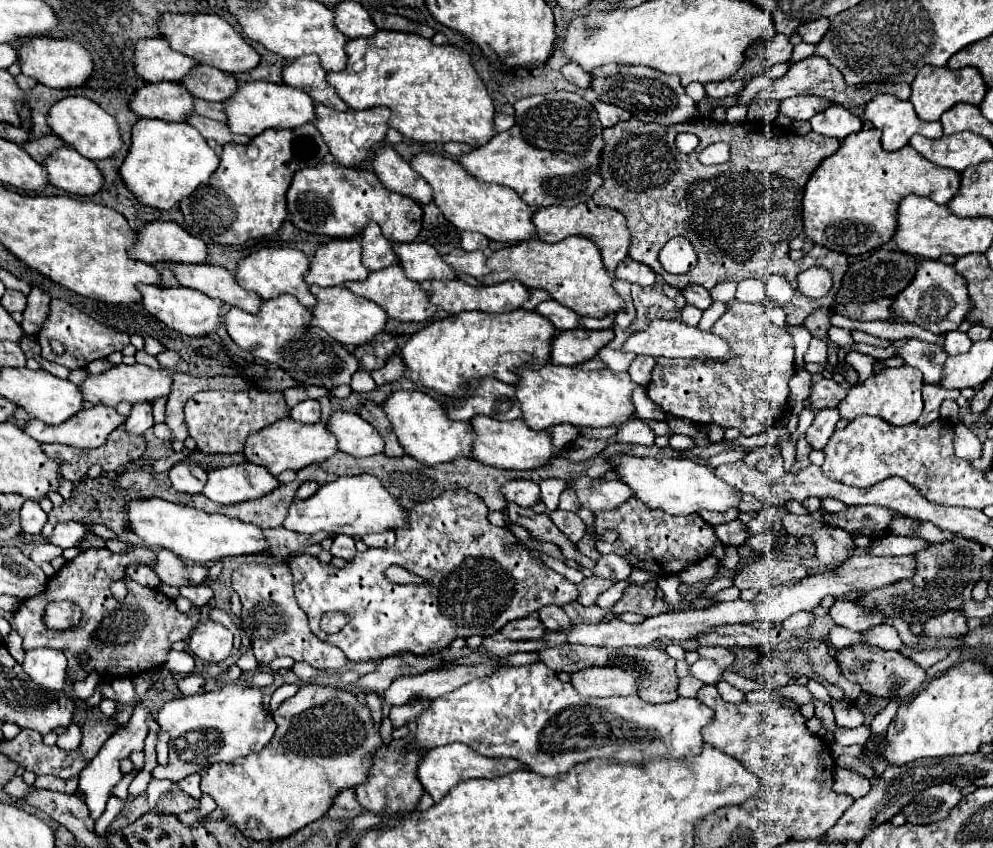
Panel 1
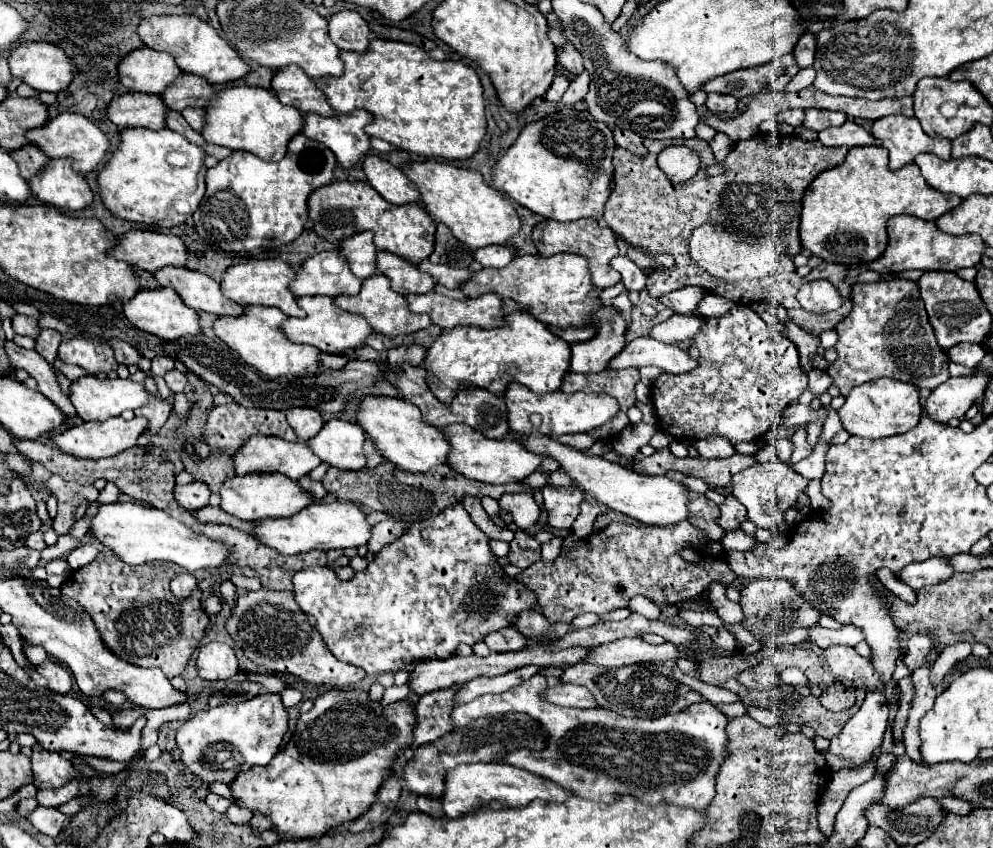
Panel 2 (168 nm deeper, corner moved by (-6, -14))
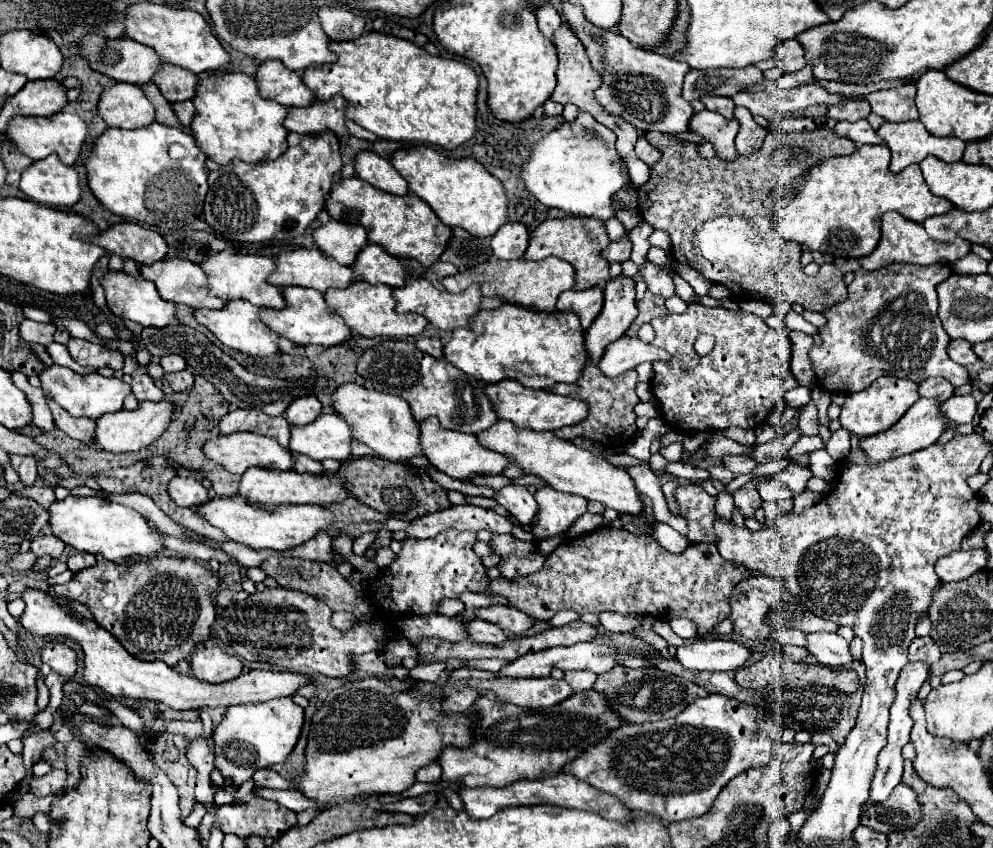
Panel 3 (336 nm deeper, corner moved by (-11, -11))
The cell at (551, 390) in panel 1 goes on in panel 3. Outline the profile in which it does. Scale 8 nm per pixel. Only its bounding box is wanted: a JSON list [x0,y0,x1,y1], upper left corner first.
[486,380,588,430]

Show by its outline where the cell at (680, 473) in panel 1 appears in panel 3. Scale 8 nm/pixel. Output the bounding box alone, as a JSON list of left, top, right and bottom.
[478,420,644,516]

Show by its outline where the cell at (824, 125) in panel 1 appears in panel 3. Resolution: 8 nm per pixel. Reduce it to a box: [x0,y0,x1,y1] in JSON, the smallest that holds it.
[834,120,884,146]

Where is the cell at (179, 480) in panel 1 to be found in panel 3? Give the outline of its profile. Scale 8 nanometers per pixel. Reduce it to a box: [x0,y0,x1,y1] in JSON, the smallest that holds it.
[168,476,210,506]

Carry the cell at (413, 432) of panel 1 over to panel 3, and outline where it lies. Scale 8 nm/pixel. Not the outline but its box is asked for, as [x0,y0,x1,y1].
[332,384,424,462]

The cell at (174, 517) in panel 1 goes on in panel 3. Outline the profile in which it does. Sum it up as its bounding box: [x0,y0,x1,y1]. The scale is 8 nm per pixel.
[50,496,166,562]

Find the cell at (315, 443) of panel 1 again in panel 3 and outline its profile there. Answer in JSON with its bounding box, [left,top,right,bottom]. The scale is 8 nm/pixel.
[206,432,296,474]

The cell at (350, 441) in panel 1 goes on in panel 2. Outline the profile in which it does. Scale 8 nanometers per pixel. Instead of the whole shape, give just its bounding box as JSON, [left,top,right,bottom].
[307,419,365,471]

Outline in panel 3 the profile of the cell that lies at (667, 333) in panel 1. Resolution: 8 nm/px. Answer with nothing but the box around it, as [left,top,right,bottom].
[598,336,672,376]

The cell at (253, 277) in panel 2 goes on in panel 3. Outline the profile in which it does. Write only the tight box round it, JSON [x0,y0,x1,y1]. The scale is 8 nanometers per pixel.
[200,250,288,310]

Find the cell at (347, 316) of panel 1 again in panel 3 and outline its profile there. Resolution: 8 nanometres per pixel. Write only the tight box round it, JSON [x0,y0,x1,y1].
[260,288,352,346]

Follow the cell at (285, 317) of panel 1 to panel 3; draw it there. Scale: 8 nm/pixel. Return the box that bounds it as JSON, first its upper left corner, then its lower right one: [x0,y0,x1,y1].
[196,300,280,358]

